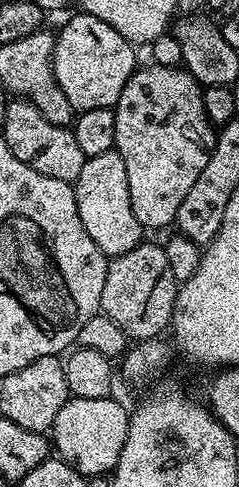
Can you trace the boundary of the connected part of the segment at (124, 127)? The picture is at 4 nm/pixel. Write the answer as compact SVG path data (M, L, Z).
M155 63L152 67L140 66L129 77L125 89L121 89L121 97L115 103L113 108L117 117L117 137L115 138L114 150L119 152L121 161L125 161L125 173L129 173L129 201L133 201L133 217L137 217L139 224L145 229L151 227L171 227L177 217L177 209L181 209L181 201L185 201L185 196L189 194L189 189L193 189L193 184L197 177L201 177L201 169L205 169L208 148L199 144L199 139L214 140L217 135L216 128L207 121L205 105L203 104L203 87L193 76L189 74L182 66L166 67L163 63Z

